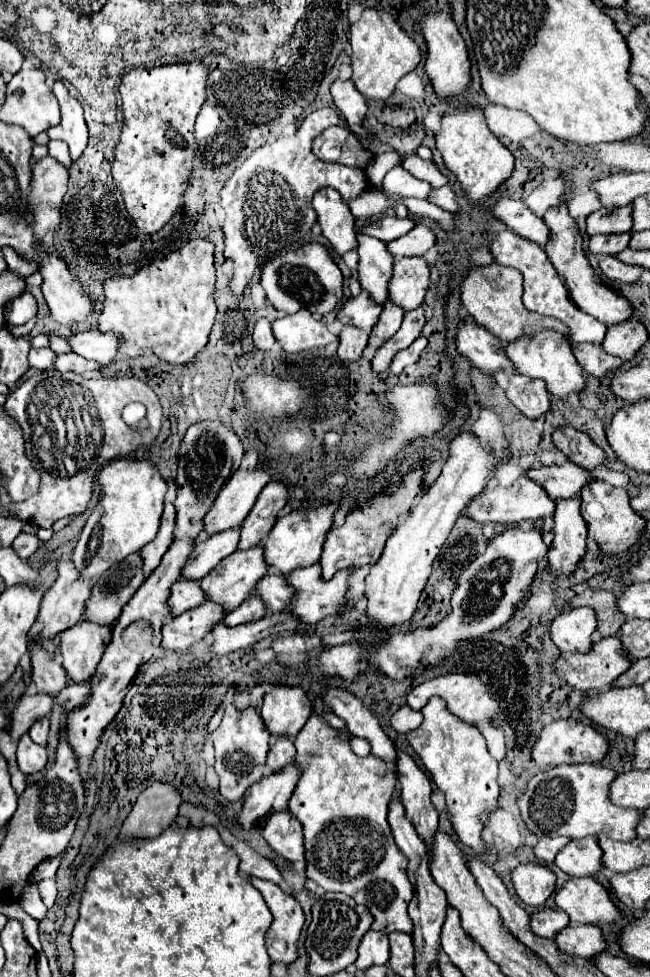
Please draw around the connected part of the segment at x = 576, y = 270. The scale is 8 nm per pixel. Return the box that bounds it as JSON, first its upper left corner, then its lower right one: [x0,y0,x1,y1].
[545,205,633,325]

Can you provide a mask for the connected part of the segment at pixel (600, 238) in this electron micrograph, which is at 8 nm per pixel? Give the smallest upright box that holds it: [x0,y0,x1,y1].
[589,233,631,255]

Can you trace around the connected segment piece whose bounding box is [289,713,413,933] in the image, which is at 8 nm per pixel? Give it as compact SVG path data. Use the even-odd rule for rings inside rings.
M315 713L297 733L295 747L303 775L289 799L289 811L303 823L307 879L367 905L373 915L371 929L413 933L407 913L413 885L407 879L405 855L399 853L387 823L387 805L397 783L393 765L375 755L357 757L349 747L349 735L329 727Z

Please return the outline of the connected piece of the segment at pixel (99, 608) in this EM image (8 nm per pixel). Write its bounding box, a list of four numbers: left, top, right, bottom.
[85,553,145,625]

